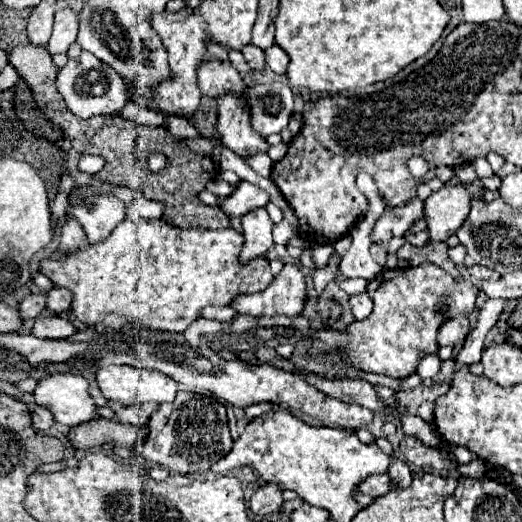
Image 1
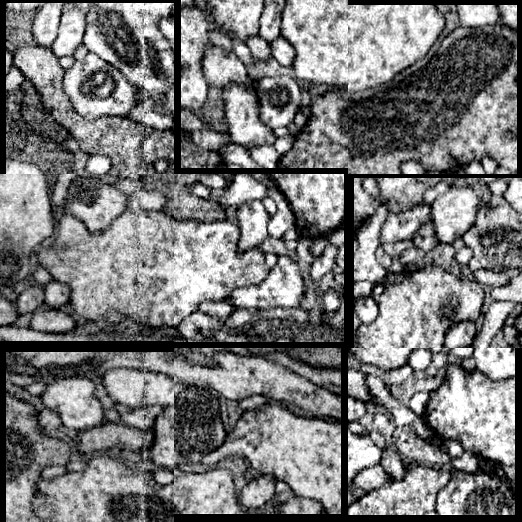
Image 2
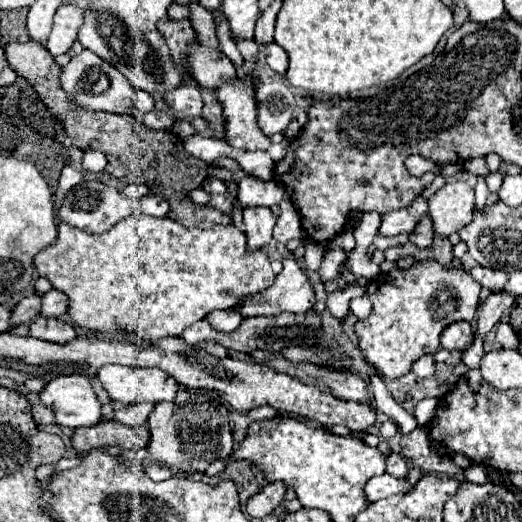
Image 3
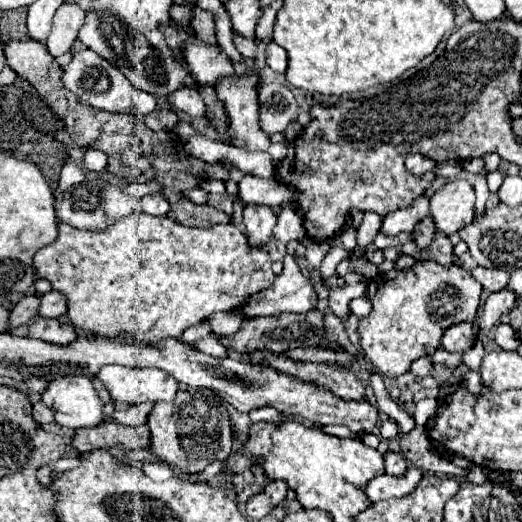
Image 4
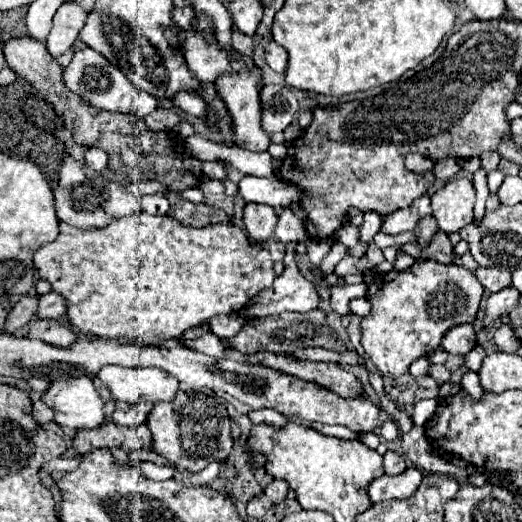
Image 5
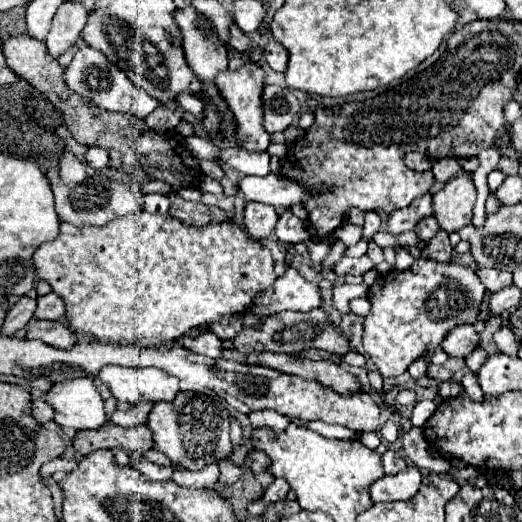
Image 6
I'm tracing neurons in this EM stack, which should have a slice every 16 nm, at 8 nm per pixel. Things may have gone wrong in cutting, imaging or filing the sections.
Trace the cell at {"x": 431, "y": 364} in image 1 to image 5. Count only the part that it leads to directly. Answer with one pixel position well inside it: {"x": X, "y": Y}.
{"x": 420, "y": 369}

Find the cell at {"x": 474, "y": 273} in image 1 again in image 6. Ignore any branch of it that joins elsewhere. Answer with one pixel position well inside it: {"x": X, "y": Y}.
{"x": 494, "y": 280}

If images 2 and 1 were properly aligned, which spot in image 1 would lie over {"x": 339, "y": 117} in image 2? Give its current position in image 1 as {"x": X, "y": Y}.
{"x": 333, "y": 124}

